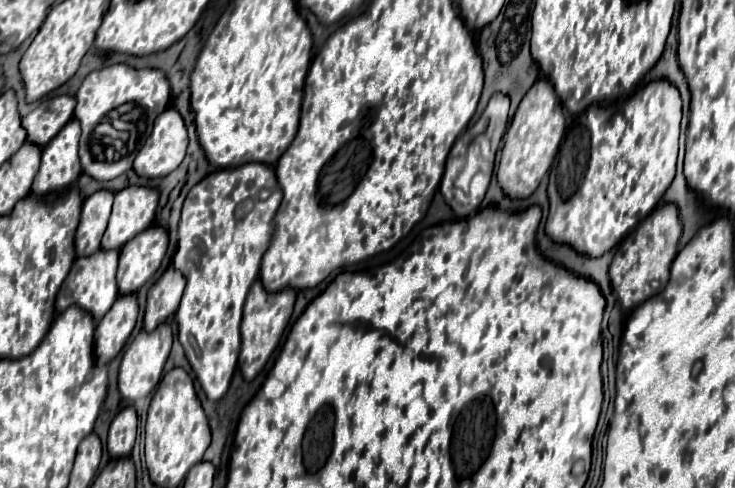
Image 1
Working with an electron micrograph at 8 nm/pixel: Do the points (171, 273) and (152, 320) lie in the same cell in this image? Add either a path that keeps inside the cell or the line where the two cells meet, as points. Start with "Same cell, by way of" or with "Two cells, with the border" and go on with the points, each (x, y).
Same cell, by way of (160, 314)

